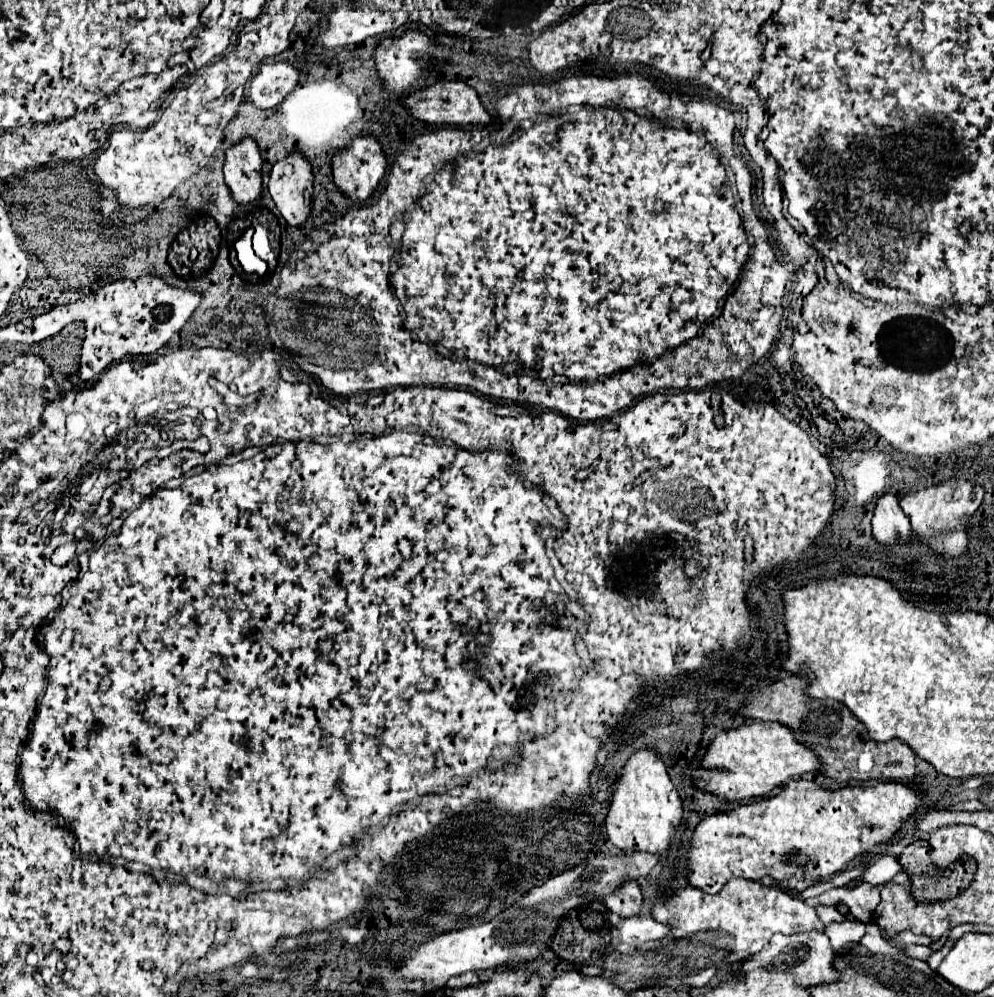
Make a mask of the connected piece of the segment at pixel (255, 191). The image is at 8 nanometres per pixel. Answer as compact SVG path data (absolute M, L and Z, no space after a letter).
M242 138L238 144L226 150L224 160L224 178L232 192L232 198L238 204L248 204L256 200L262 192L260 178L262 158L258 152L258 144L252 138Z

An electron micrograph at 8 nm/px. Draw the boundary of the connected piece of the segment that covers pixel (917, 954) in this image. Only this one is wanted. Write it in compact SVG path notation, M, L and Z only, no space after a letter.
M910 945L903 950L908 958L916 958L916 960L922 960L922 962L926 962L934 954L934 950L930 950L928 946L923 945Z

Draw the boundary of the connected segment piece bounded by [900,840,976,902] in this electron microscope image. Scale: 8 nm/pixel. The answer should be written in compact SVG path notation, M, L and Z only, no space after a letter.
M921 840L904 848L904 852L900 854L900 862L902 862L904 870L910 874L912 896L918 902L936 902L936 900L942 900L942 898L954 898L954 896L958 896L960 892L964 892L970 886L970 882L974 878L974 872L976 872L976 862L972 858L962 858L962 860L954 862L946 872L938 872L936 866L930 860L930 848L928 848L928 844Z

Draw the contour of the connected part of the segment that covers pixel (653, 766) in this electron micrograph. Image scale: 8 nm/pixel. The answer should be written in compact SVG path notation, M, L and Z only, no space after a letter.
M652 748L636 750L622 766L620 780L614 788L612 802L606 814L606 832L614 846L622 850L642 850L664 854L682 822L682 800L670 782L664 762Z

